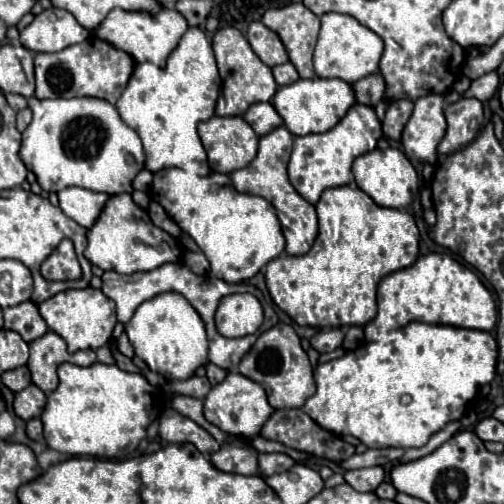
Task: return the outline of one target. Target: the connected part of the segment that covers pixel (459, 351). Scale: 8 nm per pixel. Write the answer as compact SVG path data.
M413 321L391 331L377 343L367 343L339 359L321 363L315 369L317 391L307 399L303 411L323 429L329 429L335 435L353 435L373 449L423 447L429 437L441 431L449 421L459 421L467 413L477 391L495 377L495 365L497 343L487 331Z

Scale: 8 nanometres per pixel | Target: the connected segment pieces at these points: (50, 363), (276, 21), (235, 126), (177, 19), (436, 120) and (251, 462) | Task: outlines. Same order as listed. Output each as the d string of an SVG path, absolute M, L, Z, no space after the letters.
M49 331L49 333L45 333L45 337L39 337L37 341L29 343L29 349L31 349L31 357L29 357L27 367L31 371L33 383L39 389L43 389L45 393L51 393L53 389L57 389L57 383L59 383L57 367L61 363L89 367L97 361L93 349L69 353L67 343L53 331Z
M303 3L269 9L261 19L283 41L289 61L295 65L301 79L313 79L313 47L319 33L319 17Z
M215 115L209 121L203 121L199 125L199 137L209 155L211 169L217 173L225 173L225 175L247 167L255 159L257 147L259 147L257 133L251 129L251 125L243 117L217 117Z
M163 7L157 15L113 9L107 15L107 19L101 23L101 27L95 31L95 35L101 37L103 41L111 43L113 47L129 53L135 63L151 61L151 63L157 63L159 67L165 67L169 53L177 47L177 43L185 31L187 31L187 21L183 19L181 13L177 13L175 9L169 9L169 7Z
M429 93L415 101L413 115L403 129L403 149L421 163L437 163L437 145L445 135L447 123L443 115L443 97Z
M221 445L219 451L211 453L211 463L227 473L257 475L257 455L245 445Z

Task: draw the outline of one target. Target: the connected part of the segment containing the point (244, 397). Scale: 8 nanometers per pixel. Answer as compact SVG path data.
M229 373L223 383L215 385L209 391L203 405L205 405L205 419L209 423L217 425L225 433L243 435L243 437L257 437L261 427L273 413L273 407L267 403L265 389L261 389L261 385L257 385L255 381L247 379L241 373Z

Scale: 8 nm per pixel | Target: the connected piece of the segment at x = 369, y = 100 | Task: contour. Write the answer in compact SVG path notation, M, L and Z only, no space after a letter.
M375 73L375 75L367 75L361 81L357 81L353 85L353 89L355 89L355 97L359 103L375 109L377 103L381 101L383 93L385 93L385 81L379 73Z

